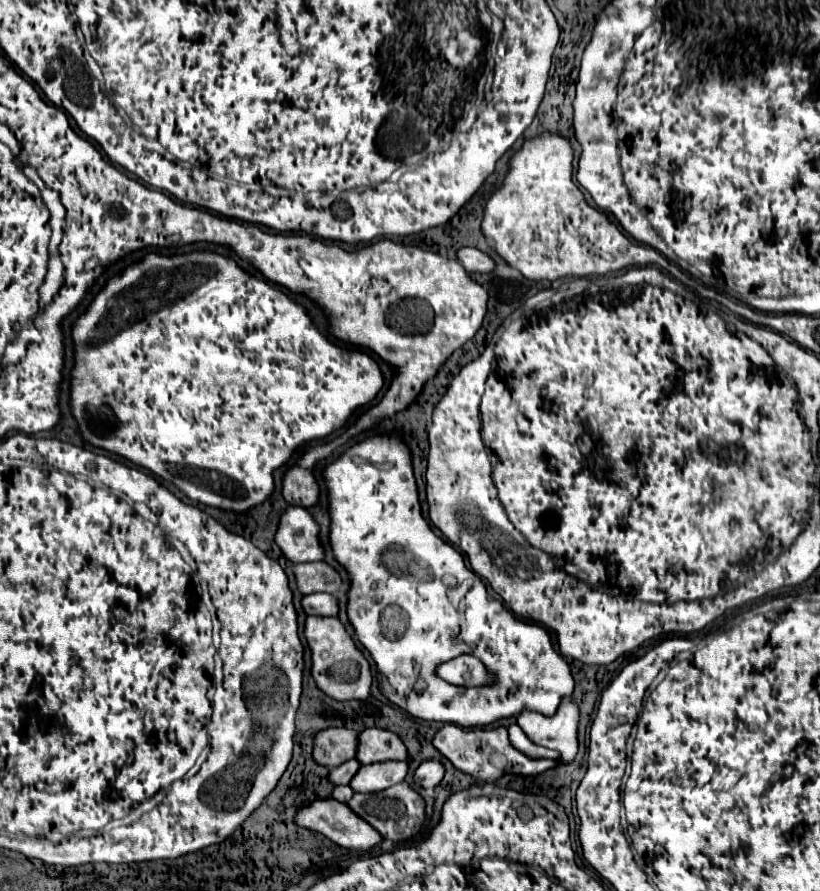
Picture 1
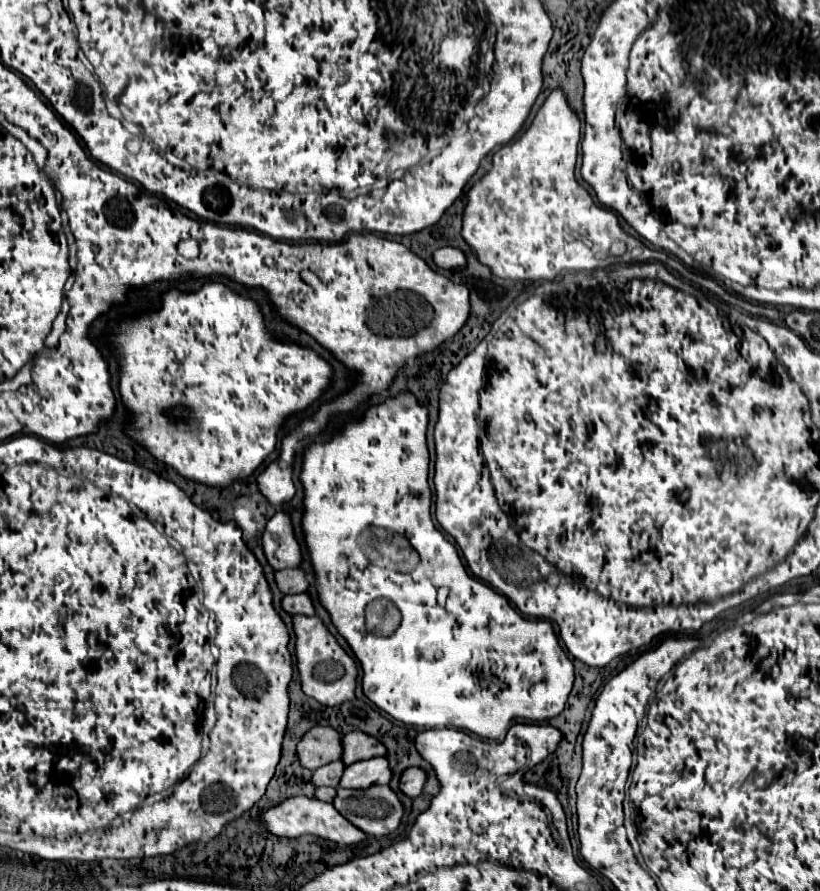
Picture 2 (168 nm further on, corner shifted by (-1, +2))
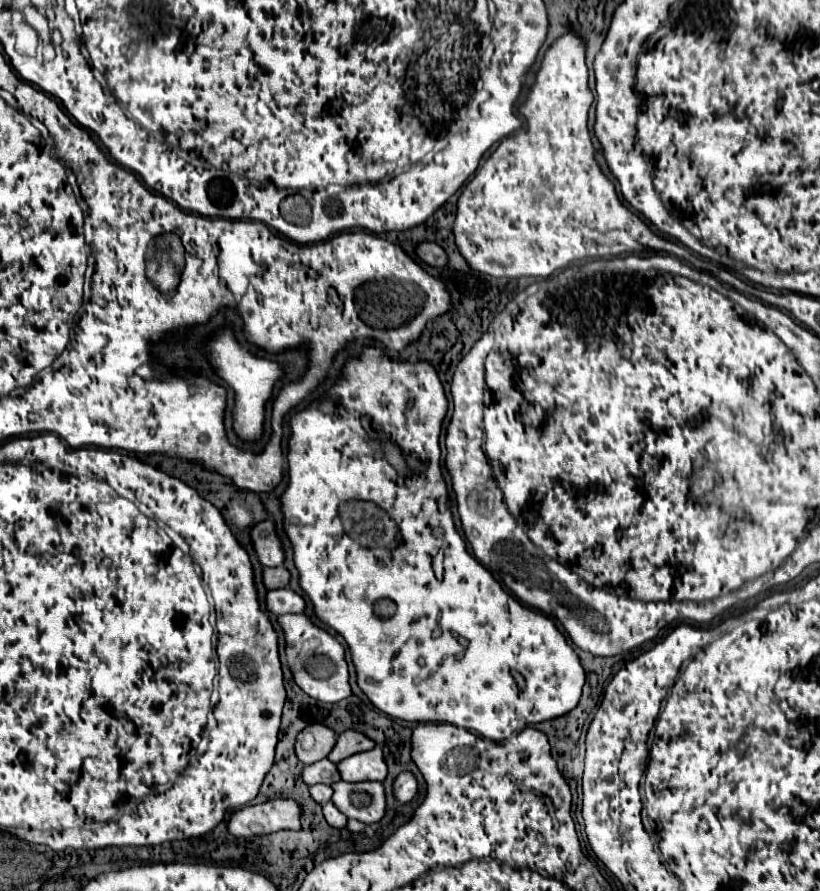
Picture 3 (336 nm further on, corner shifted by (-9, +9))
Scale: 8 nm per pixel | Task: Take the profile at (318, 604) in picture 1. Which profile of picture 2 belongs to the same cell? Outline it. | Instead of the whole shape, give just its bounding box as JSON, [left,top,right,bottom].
[283,593,315,615]

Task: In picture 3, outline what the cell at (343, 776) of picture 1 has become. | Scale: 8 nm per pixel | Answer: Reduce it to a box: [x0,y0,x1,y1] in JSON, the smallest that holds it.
[301,758,339,786]

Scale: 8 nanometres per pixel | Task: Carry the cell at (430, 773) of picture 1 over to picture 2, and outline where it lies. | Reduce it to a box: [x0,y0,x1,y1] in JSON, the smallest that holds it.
[401,767,427,797]

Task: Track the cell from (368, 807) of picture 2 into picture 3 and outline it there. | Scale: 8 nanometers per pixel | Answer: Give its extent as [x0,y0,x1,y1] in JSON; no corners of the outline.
[331,782,385,824]

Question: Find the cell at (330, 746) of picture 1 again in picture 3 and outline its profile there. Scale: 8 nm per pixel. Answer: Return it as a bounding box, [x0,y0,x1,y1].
[295,724,337,764]

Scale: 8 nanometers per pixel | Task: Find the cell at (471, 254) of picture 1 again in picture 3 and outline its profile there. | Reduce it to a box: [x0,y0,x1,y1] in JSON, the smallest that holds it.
[415,242,447,268]

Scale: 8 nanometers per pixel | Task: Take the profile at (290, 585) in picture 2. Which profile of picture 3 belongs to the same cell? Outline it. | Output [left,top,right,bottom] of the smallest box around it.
[263,566,289,590]

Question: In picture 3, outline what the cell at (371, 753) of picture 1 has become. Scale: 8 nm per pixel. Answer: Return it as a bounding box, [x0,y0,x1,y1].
[329,730,375,764]

